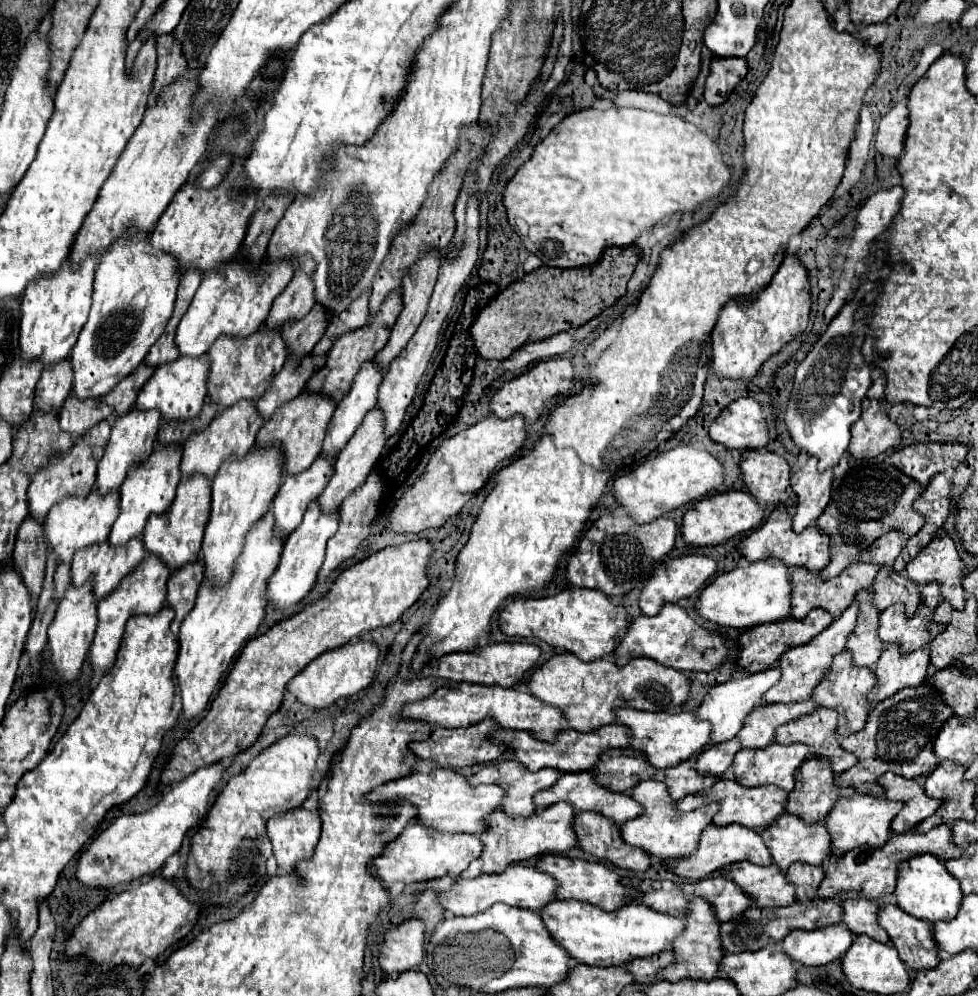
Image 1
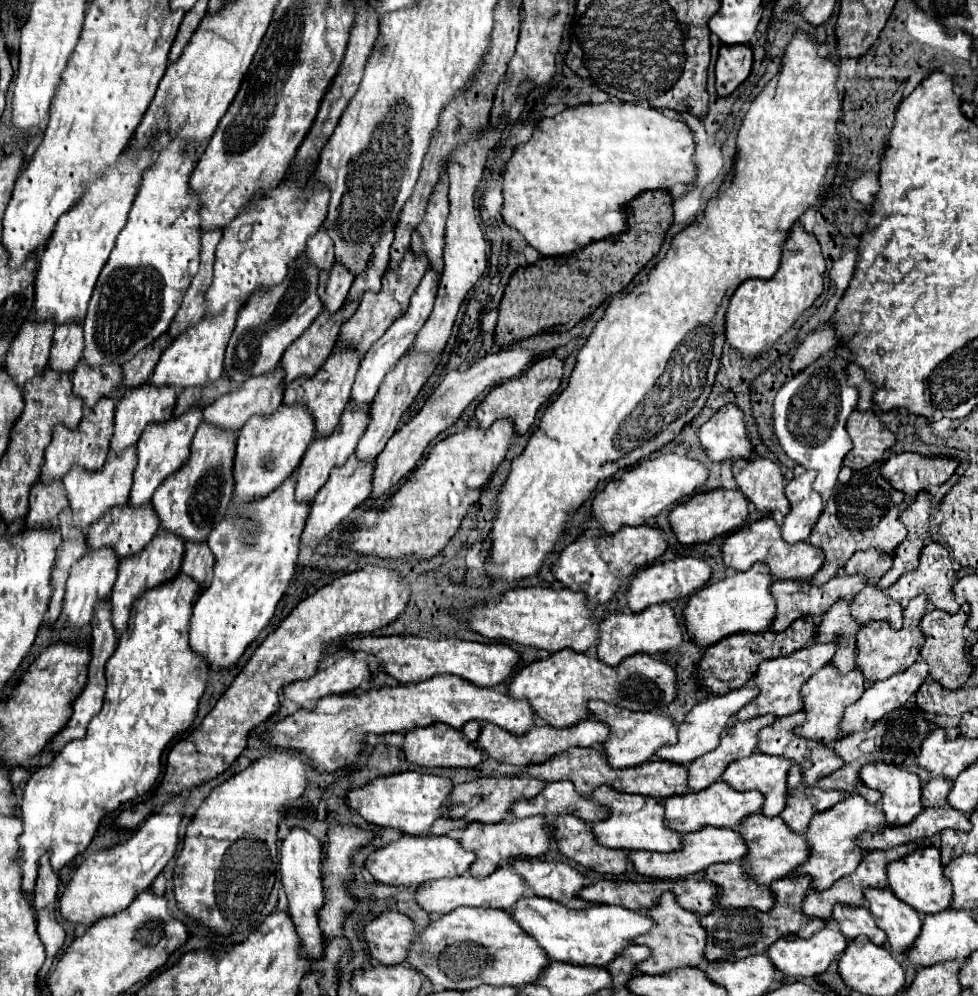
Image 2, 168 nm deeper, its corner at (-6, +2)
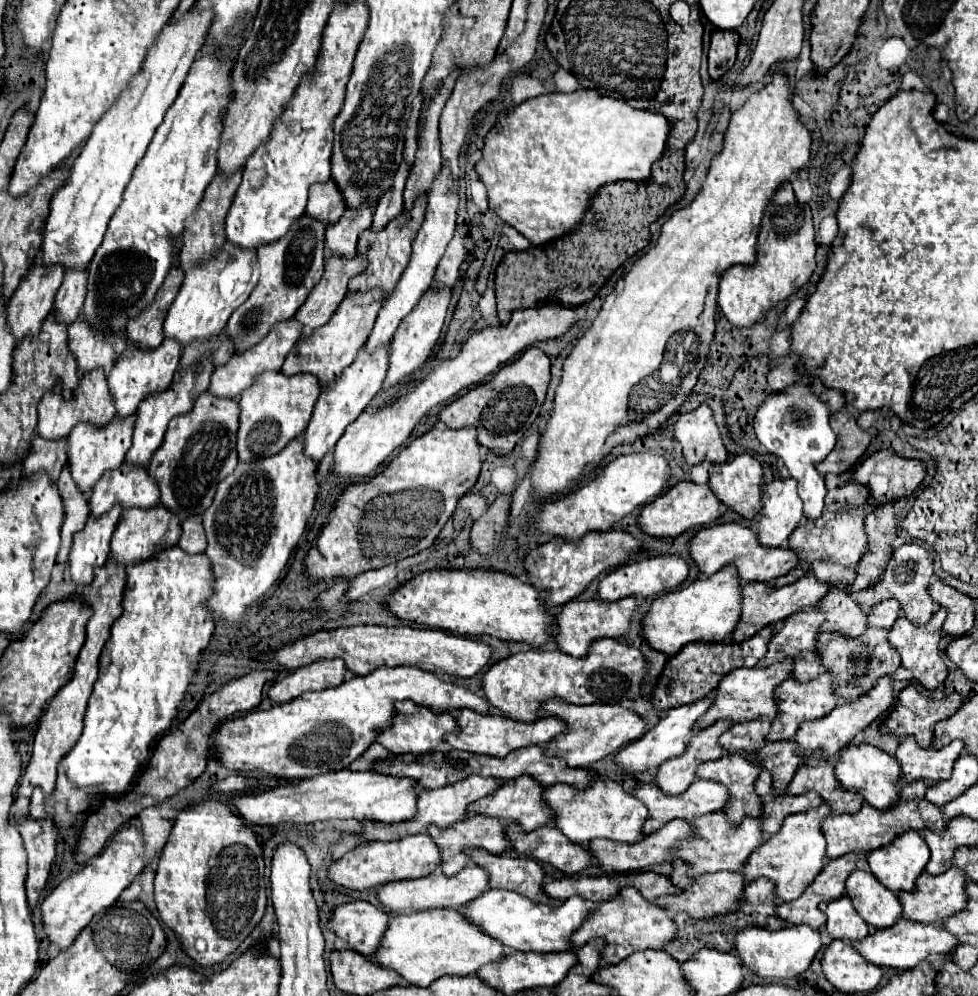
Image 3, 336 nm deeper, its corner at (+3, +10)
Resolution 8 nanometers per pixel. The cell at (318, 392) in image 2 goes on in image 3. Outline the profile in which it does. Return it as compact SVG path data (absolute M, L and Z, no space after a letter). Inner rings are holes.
M379 291L347 293L347 297L339 305L339 309L333 313L331 321L327 325L323 325L323 329L315 329L315 333L309 339L299 341L291 349L291 353L287 355L287 359L281 367L281 373L287 377L299 375L299 373L311 373L319 379L321 387L331 385L343 373L343 369L353 363L359 349L365 345L379 309L381 309Z

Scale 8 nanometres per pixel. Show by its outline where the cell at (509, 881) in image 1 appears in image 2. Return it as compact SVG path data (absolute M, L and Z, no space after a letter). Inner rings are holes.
M498 867L494 873L490 873L484 879L476 879L472 875L460 875L454 879L438 879L428 881L418 887L414 901L426 911L426 913L450 913L456 907L492 907L492 909L504 909L508 911L522 895L526 893L524 881L512 873L510 867Z

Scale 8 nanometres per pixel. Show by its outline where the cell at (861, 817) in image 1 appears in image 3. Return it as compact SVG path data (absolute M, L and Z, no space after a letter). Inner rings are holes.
M823 803L815 809L809 809L807 813L797 813L797 815L787 817L787 821L783 821L783 827L779 829L779 833L769 837L747 859L747 865L743 869L745 881L749 883L761 875L769 877L777 887L779 901L797 899L813 883L813 877L817 877L821 873L821 869L825 867L825 863L829 861L825 857L827 841L825 841L823 831L821 831L821 825L829 815L833 815L833 809L827 803Z

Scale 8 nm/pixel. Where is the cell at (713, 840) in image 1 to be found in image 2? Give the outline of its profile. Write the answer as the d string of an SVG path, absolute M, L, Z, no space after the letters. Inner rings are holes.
M706 825L700 831L686 833L684 841L680 841L682 847L672 853L652 853L652 851L628 851L628 861L634 867L638 875L646 875L652 879L680 879L694 875L698 871L704 871L712 863L740 863L746 855L744 841L740 841L740 835L734 829L726 827L712 827Z

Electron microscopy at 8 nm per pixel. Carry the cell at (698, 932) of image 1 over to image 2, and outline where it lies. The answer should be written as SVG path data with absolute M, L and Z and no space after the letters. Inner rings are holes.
M664 893L656 905L652 905L646 911L648 917L652 917L654 927L636 937L636 945L646 945L650 949L650 957L636 965L636 973L648 973L648 975L660 975L666 969L678 969L678 967L704 967L704 943L706 943L706 933L700 927L698 919L694 913L688 913L686 909L680 909L676 901L672 901L672 893Z

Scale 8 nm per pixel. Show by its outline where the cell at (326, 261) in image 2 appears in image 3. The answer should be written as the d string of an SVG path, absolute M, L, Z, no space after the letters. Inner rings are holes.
M331 179L323 185L313 185L309 189L309 201L305 213L309 217L315 217L315 221L323 221L325 225L337 223L343 211L345 211L343 197Z

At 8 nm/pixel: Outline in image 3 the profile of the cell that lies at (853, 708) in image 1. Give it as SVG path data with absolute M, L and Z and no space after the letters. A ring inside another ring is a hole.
M823 673L821 677L801 683L793 677L789 677L787 681L783 681L777 689L775 689L775 699L777 699L777 707L779 713L773 719L773 727L767 735L769 741L781 741L781 739L793 739L795 733L799 731L799 725L803 721L813 721L819 717L825 717L835 705L837 705L837 693L835 693L835 685L833 685L833 673Z

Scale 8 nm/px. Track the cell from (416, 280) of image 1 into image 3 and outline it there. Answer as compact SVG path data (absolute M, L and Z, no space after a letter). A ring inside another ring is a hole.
M451 73L445 81L443 87L439 91L439 95L435 99L431 99L431 103L427 105L425 111L425 127L419 133L419 149L415 155L415 163L411 167L407 185L405 185L405 209L413 207L415 199L419 199L421 195L427 195L431 191L431 185L441 169L441 155L439 155L439 115L445 107L445 101L449 99L453 85L455 85L455 73Z

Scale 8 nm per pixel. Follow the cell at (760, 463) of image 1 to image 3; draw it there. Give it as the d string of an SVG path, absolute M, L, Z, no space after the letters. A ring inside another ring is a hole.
M737 455L725 463L709 467L713 493L733 511L747 519L759 515L763 503L763 469L751 455Z

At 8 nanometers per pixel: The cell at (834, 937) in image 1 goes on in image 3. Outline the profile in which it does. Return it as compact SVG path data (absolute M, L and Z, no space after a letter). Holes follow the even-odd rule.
M791 925L781 931L751 927L741 931L735 939L735 951L739 953L743 965L753 969L753 973L757 973L759 977L767 977L767 979L785 979L807 971L821 947L823 947L821 931L809 929L809 925Z

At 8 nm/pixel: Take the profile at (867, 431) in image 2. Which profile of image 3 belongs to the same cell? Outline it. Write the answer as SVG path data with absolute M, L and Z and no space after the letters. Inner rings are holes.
M841 409L831 415L831 427L837 433L835 449L819 465L819 473L845 473L849 471L867 451L871 443L869 431L857 425L857 419L851 411Z

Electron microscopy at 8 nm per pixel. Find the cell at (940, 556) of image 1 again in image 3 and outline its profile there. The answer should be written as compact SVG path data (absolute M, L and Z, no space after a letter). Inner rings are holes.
M905 543L905 545L901 545L893 551L893 557L887 563L883 579L877 581L875 585L869 585L867 589L855 593L855 599L865 609L881 603L885 599L899 599L905 615L915 625L923 625L939 609L939 605L935 605L935 601L931 601L931 597L927 597L927 589L929 589L929 583L933 579L933 565L935 565L935 561L933 561L933 555L931 555L929 549L925 549L917 543Z

